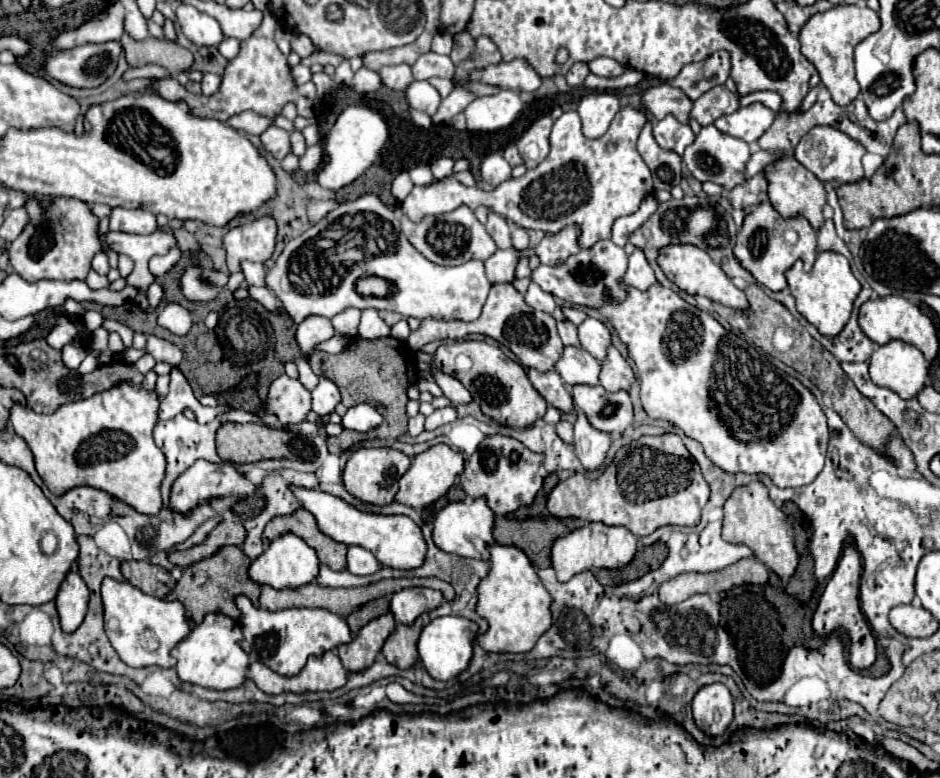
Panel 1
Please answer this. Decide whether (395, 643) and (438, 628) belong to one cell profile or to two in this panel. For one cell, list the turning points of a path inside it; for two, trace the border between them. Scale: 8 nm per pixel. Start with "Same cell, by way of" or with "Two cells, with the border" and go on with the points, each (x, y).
Two cells, with the border (419, 662), (419, 654), (417, 647), (419, 633), (422, 631), (422, 628), (427, 624), (427, 621), (429, 620)

